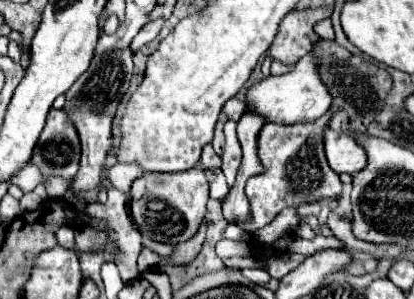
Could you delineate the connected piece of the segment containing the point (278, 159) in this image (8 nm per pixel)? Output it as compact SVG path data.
M329 111L311 123L297 125L273 125L267 123L259 133L259 159L265 167L263 175L255 175L247 181L245 193L251 207L249 221L241 223L241 229L255 233L269 225L285 207L299 207L307 201L327 199L329 195L341 195L343 185L339 175L329 167L323 149L323 129L329 123Z

